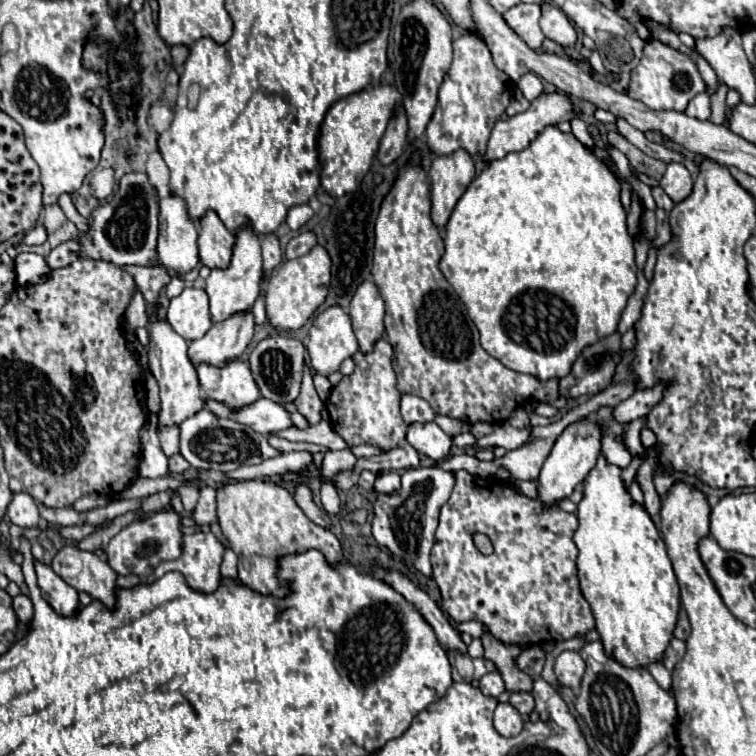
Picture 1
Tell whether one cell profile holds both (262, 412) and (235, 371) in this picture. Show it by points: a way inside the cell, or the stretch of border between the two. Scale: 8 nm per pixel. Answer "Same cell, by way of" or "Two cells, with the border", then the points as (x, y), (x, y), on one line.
Two cells, with the border (203, 399), (215, 400), (215, 403), (222, 403), (229, 411), (237, 412), (241, 411), (242, 408), (250, 407), (250, 404), (257, 403), (261, 397)

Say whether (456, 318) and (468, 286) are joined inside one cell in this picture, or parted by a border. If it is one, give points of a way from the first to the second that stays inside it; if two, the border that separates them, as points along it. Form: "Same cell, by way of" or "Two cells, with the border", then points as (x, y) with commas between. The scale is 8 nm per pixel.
Two cells, with the border (443, 275), (463, 302), (467, 315), (469, 319), (472, 319), (479, 335)

